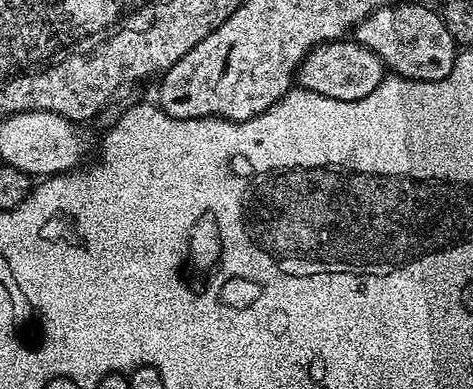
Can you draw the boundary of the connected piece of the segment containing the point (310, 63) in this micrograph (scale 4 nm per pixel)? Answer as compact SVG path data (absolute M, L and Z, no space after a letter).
M355 40L323 42L300 61L298 71L298 82L303 89L318 96L330 96L330 100L347 102L357 102L362 100L362 96L370 96L385 77L386 67L382 59Z

